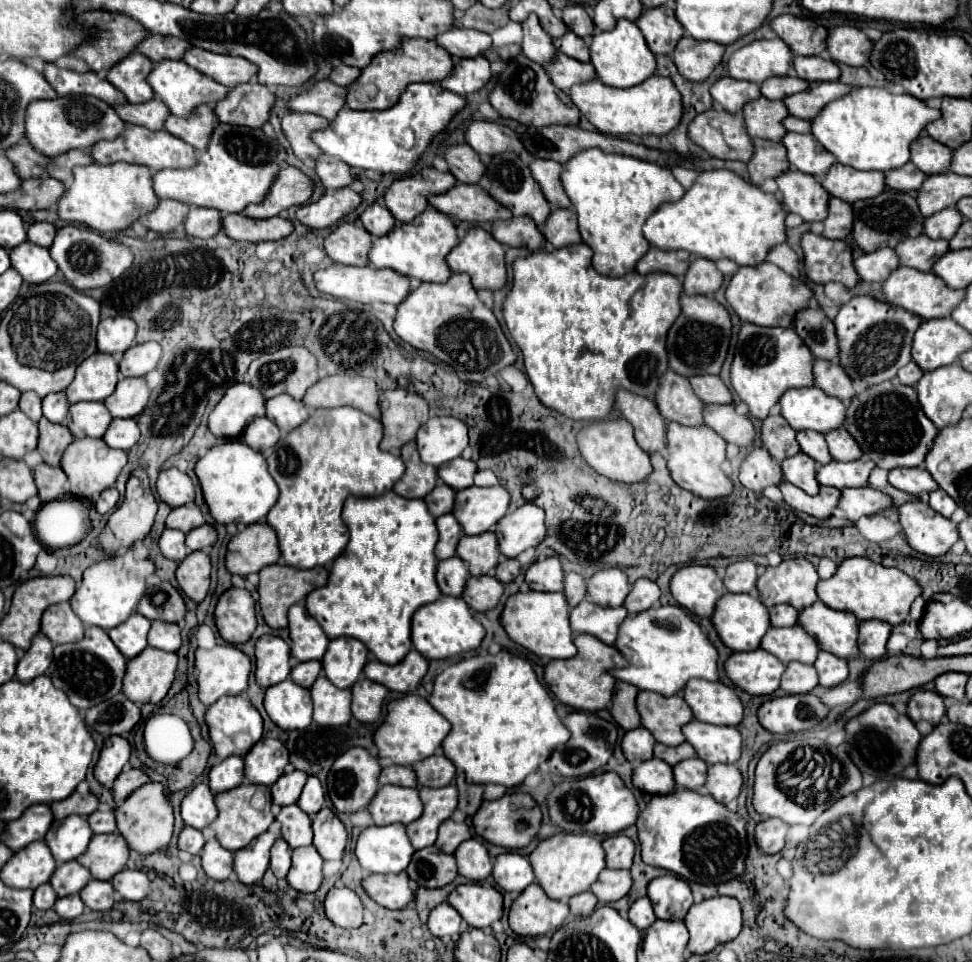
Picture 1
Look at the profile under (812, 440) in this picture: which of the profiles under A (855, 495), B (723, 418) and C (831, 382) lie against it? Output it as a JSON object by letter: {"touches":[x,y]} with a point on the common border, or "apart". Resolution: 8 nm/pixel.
{"A":"apart","B":"apart","C":"apart"}

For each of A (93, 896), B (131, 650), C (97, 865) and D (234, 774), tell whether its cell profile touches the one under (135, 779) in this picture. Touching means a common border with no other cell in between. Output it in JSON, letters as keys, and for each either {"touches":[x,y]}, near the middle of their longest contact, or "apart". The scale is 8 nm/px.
{"A":"apart","B":"apart","C":"apart","D":"apart"}

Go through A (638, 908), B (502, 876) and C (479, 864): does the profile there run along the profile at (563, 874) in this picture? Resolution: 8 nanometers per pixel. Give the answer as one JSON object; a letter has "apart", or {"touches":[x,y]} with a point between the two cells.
{"A":"apart","B":{"touches":[533,872]},"C":"apart"}

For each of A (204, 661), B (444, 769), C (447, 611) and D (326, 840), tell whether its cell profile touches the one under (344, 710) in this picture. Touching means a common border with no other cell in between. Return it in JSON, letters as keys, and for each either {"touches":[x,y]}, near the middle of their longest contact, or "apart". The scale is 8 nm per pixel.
{"A":"apart","B":"apart","C":"apart","D":"apart"}

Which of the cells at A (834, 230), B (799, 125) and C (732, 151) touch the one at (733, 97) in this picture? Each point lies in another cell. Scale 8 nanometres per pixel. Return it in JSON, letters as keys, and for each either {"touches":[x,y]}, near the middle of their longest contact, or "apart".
{"A":"apart","B":"apart","C":{"touches":[727,110]}}

